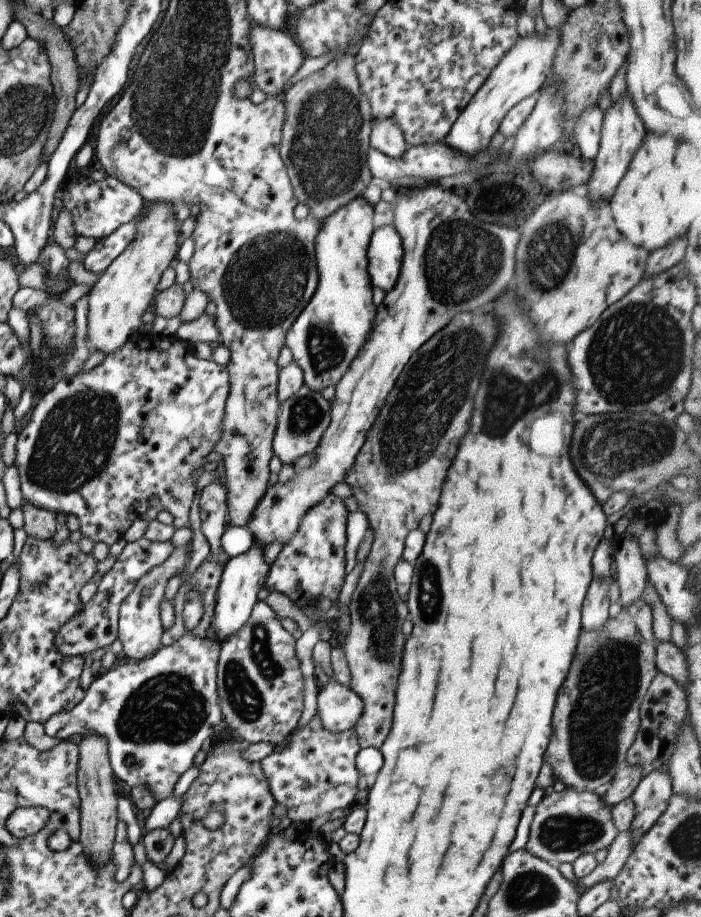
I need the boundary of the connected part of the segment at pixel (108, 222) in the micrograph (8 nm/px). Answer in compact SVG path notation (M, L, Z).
M88 175L79 179L66 178L62 190L65 191L63 205L70 212L76 235L90 236L102 240L110 236L119 226L132 222L146 210L146 202L139 192L126 186L120 179L107 176L102 181L94 181Z

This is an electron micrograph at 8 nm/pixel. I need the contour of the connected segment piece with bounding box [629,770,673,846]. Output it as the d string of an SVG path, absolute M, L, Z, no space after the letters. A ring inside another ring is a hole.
M655 770L642 778L630 796L635 810L629 828L634 846L657 823L672 794L671 776L665 771Z

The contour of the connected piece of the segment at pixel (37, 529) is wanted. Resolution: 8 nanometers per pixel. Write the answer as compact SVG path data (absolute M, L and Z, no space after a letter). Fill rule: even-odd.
M22 501L24 516L23 529L28 537L50 541L57 529L57 516L48 509L35 507L32 503Z

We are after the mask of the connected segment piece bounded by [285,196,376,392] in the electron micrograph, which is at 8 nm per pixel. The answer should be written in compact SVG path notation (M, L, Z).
M362 196L356 197L334 214L323 218L316 235L315 255L319 272L317 290L289 328L285 338L285 345L292 351L293 362L302 369L304 385L310 390L322 392L326 387L335 387L372 330L376 306L372 304L372 281L367 269L367 252L374 230L372 218L374 205L369 204Z

